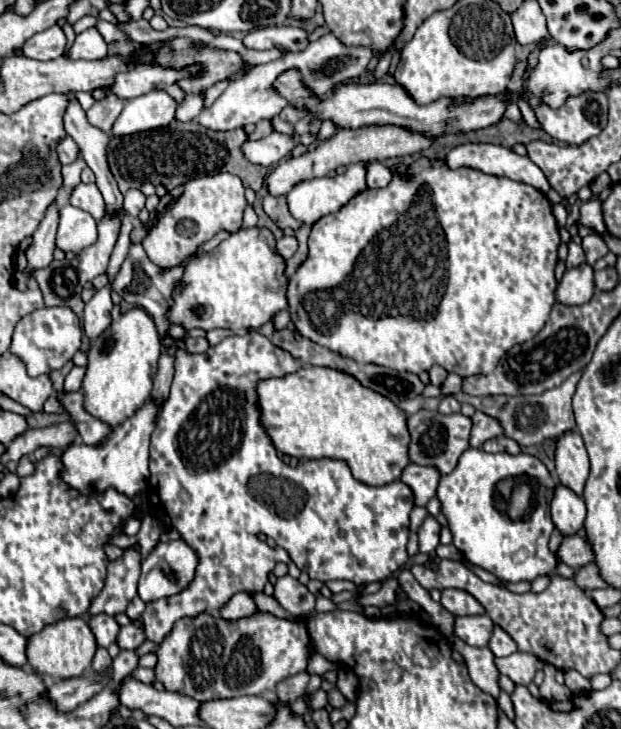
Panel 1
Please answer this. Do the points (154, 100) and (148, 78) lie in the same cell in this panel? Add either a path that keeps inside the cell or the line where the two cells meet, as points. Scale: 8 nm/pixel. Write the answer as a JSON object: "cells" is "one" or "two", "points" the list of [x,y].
{"cells":"two","points":[[126,100],[140,97],[153,89],[162,89],[169,93],[169,95],[172,95],[173,99],[180,102]]}

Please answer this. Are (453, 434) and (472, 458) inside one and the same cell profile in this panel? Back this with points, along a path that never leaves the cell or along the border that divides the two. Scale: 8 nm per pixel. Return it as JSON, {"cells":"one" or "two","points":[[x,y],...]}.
{"cells":"two","points":[[442,476],[453,471],[461,455],[470,447]]}

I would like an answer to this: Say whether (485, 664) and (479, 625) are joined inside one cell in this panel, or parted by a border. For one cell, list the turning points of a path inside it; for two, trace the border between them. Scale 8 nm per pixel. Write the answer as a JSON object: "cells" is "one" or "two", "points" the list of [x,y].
{"cells":"two","points":[[454,636],[457,636],[459,639],[462,639],[467,645],[470,645],[471,647],[483,648],[489,646]]}

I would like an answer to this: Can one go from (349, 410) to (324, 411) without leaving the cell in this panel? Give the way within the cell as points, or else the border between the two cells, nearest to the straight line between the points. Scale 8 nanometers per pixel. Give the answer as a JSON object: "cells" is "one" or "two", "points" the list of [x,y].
{"cells":"one","points":[[333,420]]}

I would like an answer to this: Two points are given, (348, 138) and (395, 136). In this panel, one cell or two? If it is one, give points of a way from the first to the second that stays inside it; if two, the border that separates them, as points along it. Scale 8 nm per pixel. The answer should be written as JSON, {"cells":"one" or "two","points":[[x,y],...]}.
{"cells":"one","points":[[371,147]]}

